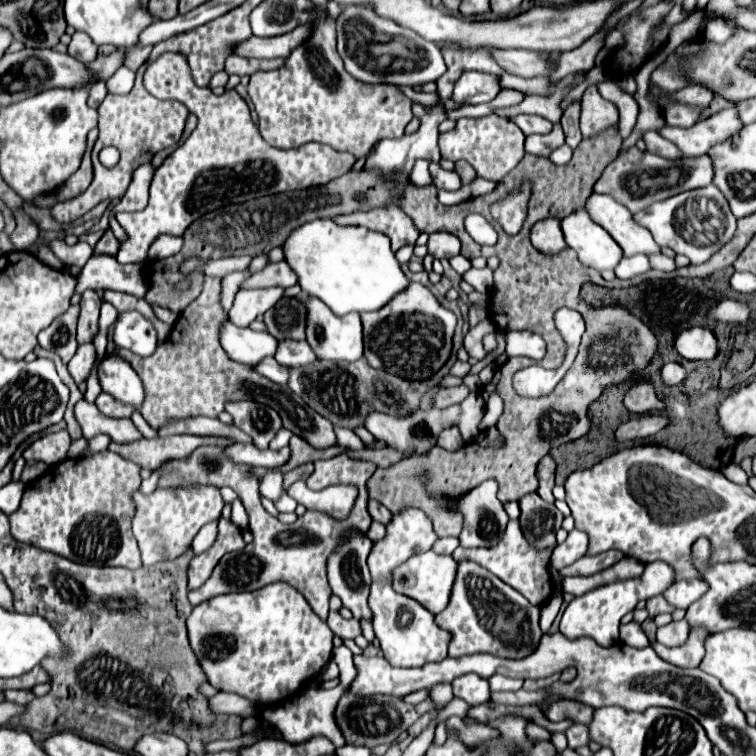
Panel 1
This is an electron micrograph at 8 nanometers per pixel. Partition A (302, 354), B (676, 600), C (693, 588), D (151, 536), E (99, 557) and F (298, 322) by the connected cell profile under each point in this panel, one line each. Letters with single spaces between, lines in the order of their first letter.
A
B C
D
E
F

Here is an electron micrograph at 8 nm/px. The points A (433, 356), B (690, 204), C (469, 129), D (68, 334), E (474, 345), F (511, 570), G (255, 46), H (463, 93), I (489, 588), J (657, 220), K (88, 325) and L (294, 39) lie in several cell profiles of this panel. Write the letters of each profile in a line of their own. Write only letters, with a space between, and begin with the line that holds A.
A
B J
C
D
E
F
G L
H
I
K

